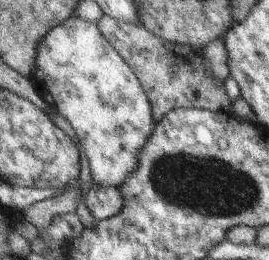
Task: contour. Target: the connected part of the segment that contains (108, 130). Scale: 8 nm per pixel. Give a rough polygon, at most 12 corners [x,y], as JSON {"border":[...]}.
{"border":[[98,24],[45,37],[33,80],[118,187],[156,129],[138,75]]}

